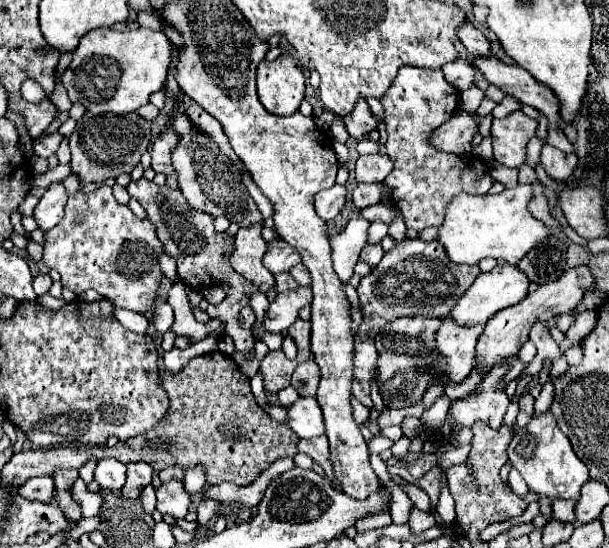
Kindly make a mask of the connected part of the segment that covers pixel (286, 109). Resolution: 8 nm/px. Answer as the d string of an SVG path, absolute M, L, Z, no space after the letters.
M278 56L274 62L262 60L256 84L262 106L276 116L292 114L304 100L304 74L292 56Z

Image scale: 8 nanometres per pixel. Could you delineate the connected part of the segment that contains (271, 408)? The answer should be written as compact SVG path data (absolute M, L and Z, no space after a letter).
M268 404L266 406L262 406L262 408L264 408L264 410L268 412L268 415L270 415L276 421L282 424L287 424L287 419L286 419L287 411L284 407Z

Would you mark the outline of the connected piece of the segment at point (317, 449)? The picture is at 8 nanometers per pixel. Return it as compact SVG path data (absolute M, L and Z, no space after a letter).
M326 435L314 438L312 441L299 438L297 448L299 452L308 454L319 464L323 468L326 476L329 477L328 480L332 481L338 489L342 490L333 473L333 465L330 461L329 442Z

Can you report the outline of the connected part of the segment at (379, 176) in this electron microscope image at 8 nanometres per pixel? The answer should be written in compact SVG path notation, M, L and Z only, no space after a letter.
M364 154L358 156L356 160L356 180L358 182L384 182L384 178L390 174L390 170L394 168L392 160L382 154Z

